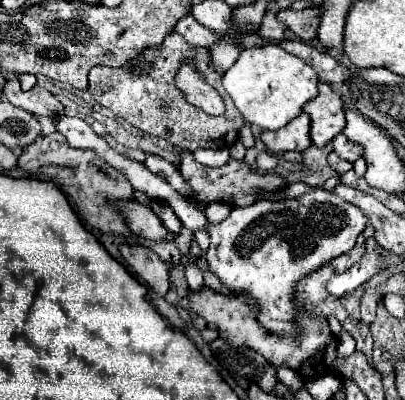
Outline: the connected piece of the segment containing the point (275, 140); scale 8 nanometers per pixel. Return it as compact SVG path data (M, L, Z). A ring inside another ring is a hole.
M301 113L277 131L263 131L261 141L273 155L281 155L285 151L305 151L307 147L311 147L309 117Z

